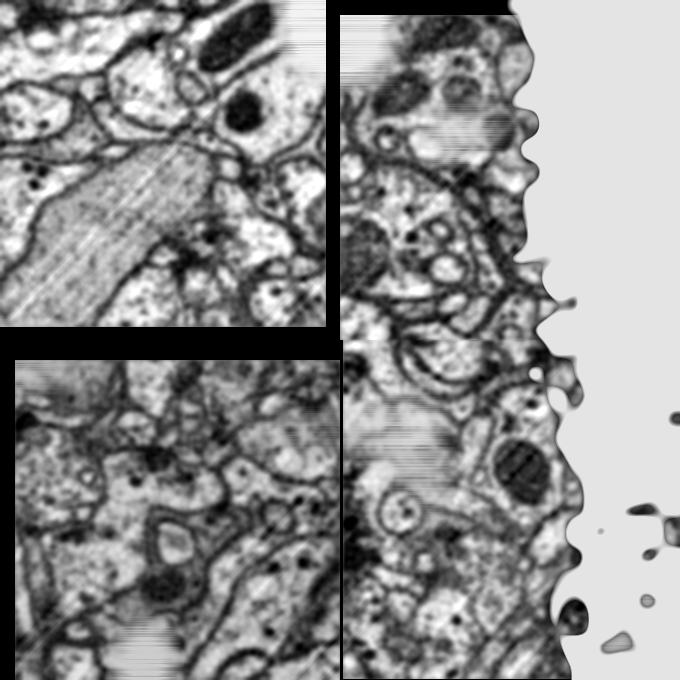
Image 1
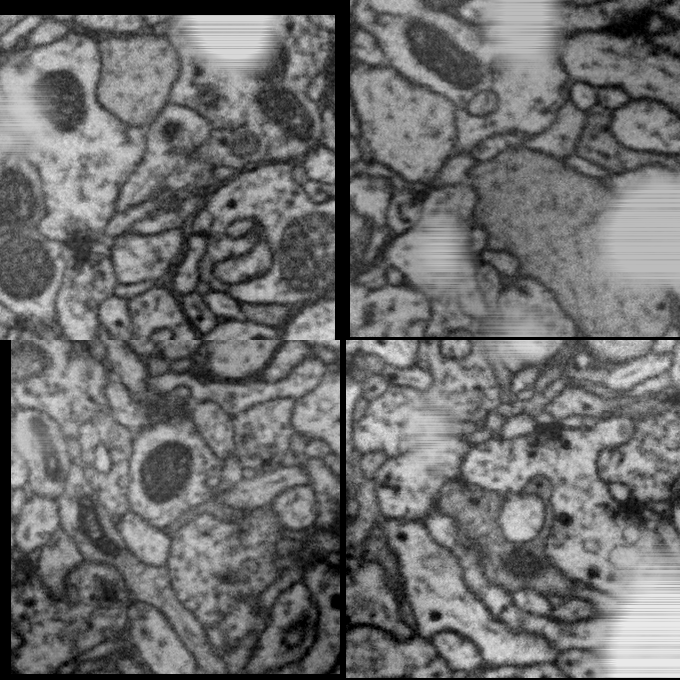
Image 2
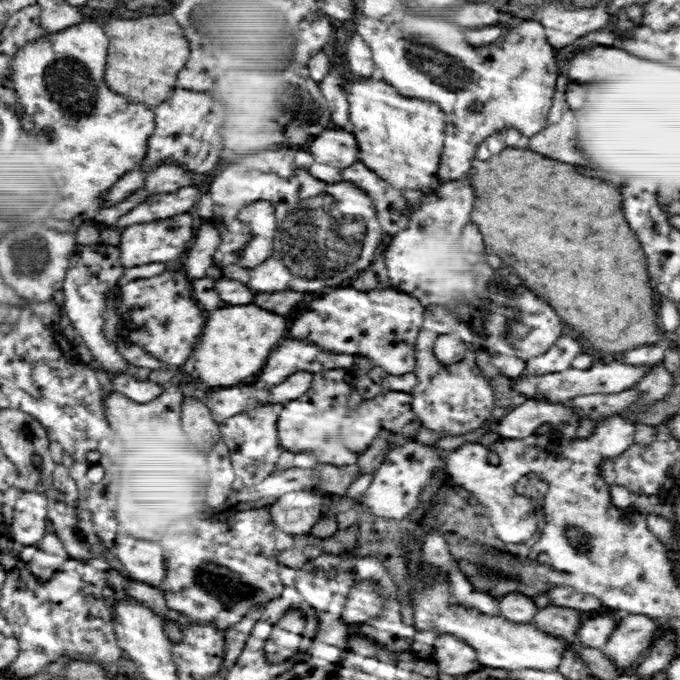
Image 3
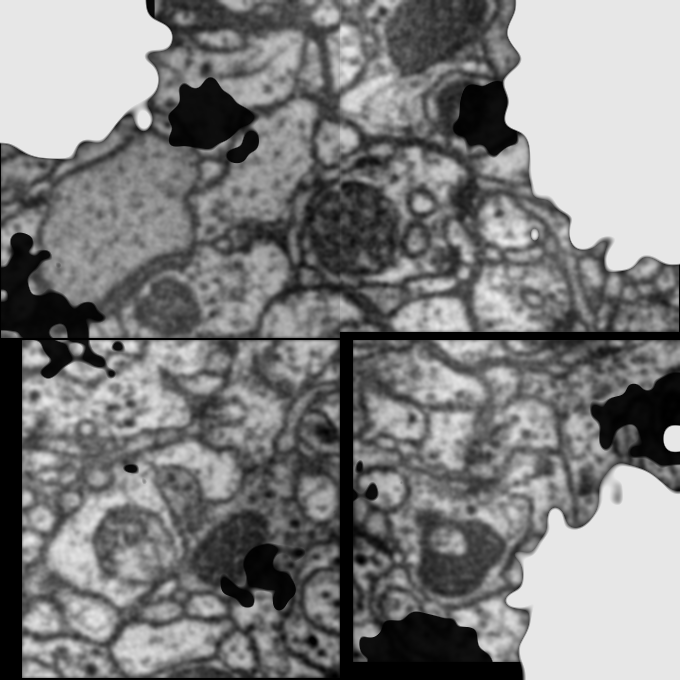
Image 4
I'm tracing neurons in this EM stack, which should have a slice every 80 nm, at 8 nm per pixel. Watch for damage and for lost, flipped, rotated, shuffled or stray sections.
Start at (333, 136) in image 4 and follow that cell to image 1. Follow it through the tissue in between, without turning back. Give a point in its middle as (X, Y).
(350, 169)

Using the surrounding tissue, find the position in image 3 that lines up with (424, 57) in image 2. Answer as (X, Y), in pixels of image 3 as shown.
(414, 60)

